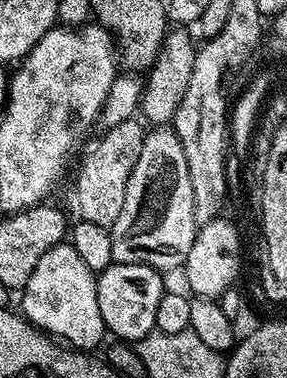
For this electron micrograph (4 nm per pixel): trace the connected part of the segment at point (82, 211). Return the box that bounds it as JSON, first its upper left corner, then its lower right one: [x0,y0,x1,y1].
[74,119,147,230]

